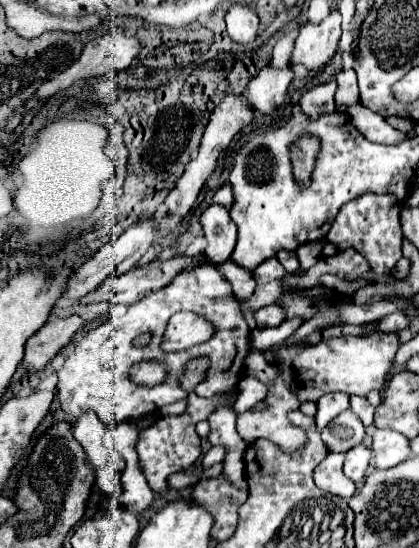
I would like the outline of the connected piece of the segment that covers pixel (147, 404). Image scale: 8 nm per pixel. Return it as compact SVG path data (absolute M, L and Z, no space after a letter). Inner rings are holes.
M200 263L196 267L180 271L166 287L154 291L148 299L142 299L138 307L130 307L124 317L110 317L102 325L88 331L86 339L76 345L58 371L58 395L62 409L72 417L92 409L106 427L114 427L124 419L138 419L158 411L164 405L186 399L186 391L178 387L184 363L194 357L210 357L210 369L206 379L194 389L196 395L212 399L214 395L228 395L238 387L242 379L242 365L250 353L250 329L242 317L240 303L232 297L232 285L224 279L224 273L214 263ZM178 311L192 311L216 325L218 349L184 349L180 353L164 353L158 349L170 315ZM150 331L152 341L144 347L132 347L132 339ZM140 361L156 361L166 367L166 379L158 385L140 385L130 379L130 369Z

